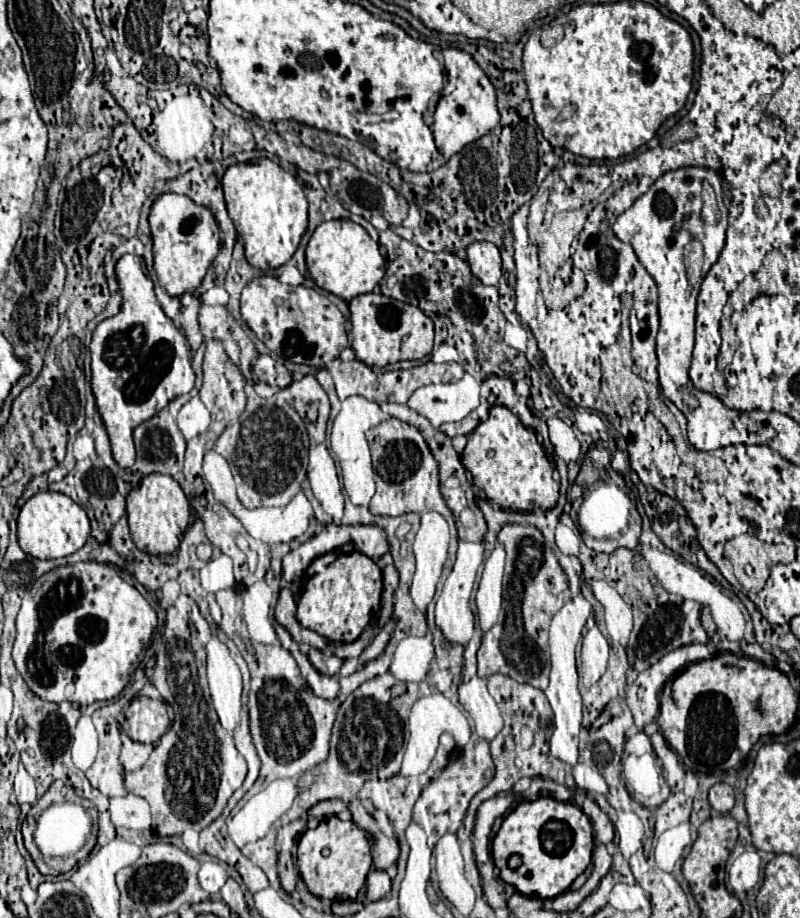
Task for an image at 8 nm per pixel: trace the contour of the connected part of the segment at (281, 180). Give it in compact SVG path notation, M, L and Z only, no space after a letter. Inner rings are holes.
M269 158L237 162L221 178L227 212L243 238L247 262L261 270L283 266L297 250L307 228L307 198L303 186Z

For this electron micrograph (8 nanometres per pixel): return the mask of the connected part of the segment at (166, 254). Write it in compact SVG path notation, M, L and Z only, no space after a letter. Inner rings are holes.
M159 194L149 212L149 228L153 236L153 268L161 288L169 296L195 292L219 252L219 224L211 210L183 194Z

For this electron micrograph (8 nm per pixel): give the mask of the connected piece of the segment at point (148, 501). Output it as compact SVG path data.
M147 474L127 496L127 518L131 538L139 550L147 554L171 554L179 548L183 532L189 526L191 506L177 480L167 474Z

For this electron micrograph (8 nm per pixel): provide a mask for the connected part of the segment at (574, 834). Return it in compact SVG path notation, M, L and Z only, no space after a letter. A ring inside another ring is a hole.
M551 796L537 798L533 802L523 802L517 808L513 808L499 832L493 838L493 860L495 866L501 870L501 878L511 884L517 892L525 896L535 896L535 898L555 898L557 894L565 892L571 882L583 874L583 870L591 862L591 852L593 852L593 826L591 820L571 802L559 802ZM543 836L547 836L551 846L557 846L557 852L549 852L545 848ZM519 854L521 856L521 866L511 870L507 866L507 860Z

